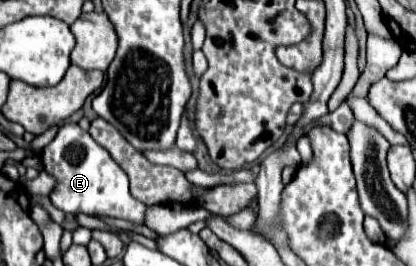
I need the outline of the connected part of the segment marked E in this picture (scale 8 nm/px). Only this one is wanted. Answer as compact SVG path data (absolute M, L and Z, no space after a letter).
M65 123L59 127L57 137L41 151L41 163L43 169L55 177L55 187L49 193L49 199L63 213L85 213L145 225L147 205L132 197L126 173L77 123Z

